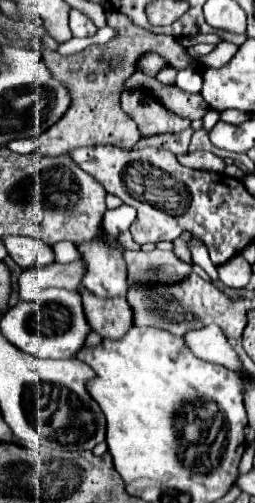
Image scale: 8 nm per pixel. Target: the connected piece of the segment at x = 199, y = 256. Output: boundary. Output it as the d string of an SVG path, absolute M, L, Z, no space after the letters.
M190 238L190 240L188 240L188 248L190 248L190 252L192 252L192 262L198 264L198 266L200 266L212 280L218 280L216 266L210 262L210 256L208 256L208 252L202 248L200 240Z

